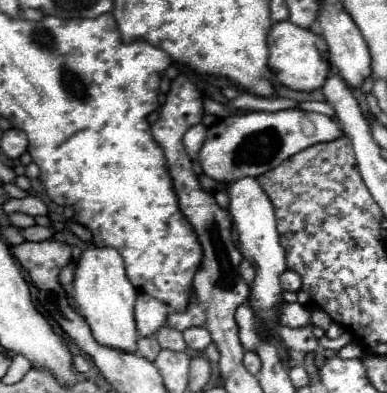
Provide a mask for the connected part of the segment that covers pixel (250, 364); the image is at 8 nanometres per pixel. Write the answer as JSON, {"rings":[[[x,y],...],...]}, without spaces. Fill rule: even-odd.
{"rings":[[[245,353],[243,365],[245,365],[245,369],[247,369],[251,375],[257,375],[259,369],[261,369],[261,361],[259,361],[259,357],[257,357],[255,353]]]}

